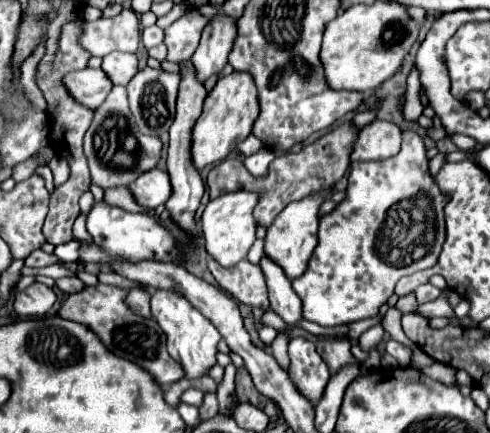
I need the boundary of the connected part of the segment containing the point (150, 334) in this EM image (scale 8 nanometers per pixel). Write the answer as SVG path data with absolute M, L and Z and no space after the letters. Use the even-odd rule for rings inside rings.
M98 283L94 287L82 289L80 293L68 295L58 315L70 321L80 321L88 325L112 353L140 365L144 371L148 371L156 379L158 385L172 385L180 381L184 377L184 369L180 369L180 365L172 361L168 347L164 345L164 331L160 329L160 325L156 325L156 321L132 313L124 305L126 295L128 295L126 289Z

